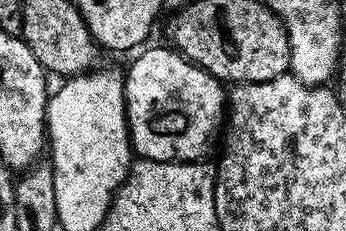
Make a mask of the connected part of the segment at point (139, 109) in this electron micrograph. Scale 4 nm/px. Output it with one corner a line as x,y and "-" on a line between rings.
166,45
144,50
127,67
124,104
129,139
139,158
197,162
205,158
212,133
223,124
227,94
223,82

